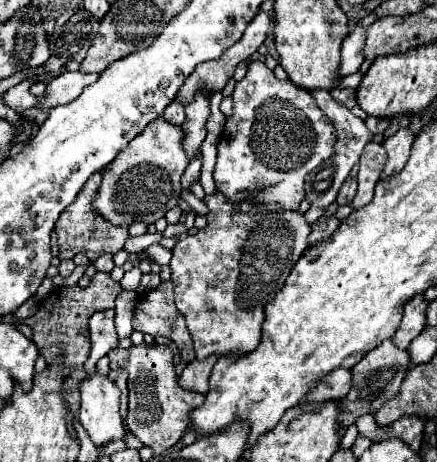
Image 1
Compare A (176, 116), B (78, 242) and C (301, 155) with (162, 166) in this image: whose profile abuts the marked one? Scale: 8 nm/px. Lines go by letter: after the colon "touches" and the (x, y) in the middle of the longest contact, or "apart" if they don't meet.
A: touches (170, 123)
B: touches (99, 213)
C: apart

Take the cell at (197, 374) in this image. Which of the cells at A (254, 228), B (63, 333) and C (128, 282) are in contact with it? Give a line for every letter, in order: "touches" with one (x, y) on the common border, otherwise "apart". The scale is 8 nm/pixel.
A: touches (207, 357)
B: apart
C: apart

